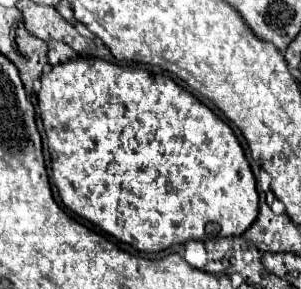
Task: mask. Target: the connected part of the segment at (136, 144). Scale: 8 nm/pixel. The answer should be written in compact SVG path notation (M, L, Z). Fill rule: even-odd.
M77 56L69 62L55 64L49 72L43 74L41 90L37 92L37 106L39 106L43 126L45 126L47 146L51 152L51 178L59 192L61 202L77 216L93 222L103 232L115 236L119 242L131 244L141 252L159 252L173 244L183 244L187 240L207 240L209 236L217 238L217 236L243 234L243 230L247 230L253 224L253 220L257 218L259 196L257 196L257 188L255 188L255 176L249 168L249 162L247 162L233 130L223 120L219 120L219 116L213 110L209 110L191 92L187 92L179 84L175 84L169 76L153 74L143 68L123 68L117 64L109 64L101 58L95 58L95 56ZM207 224L217 224L221 230L217 230L213 234L205 234Z

